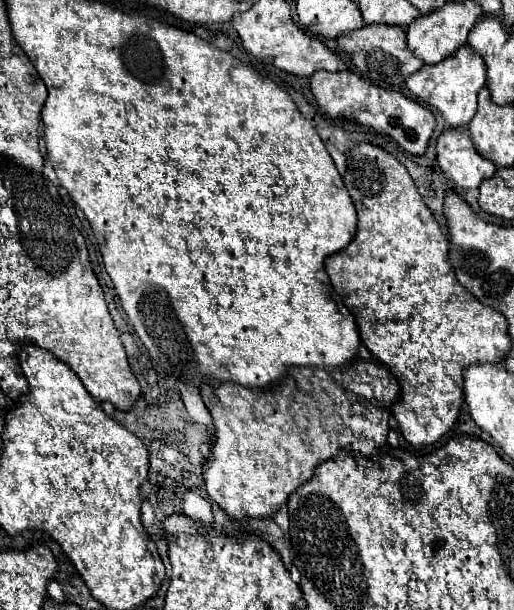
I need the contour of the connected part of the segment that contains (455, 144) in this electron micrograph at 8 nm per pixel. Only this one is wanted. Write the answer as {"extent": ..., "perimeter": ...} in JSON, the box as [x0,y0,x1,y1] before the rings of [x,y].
{"extent":[437,130,497,190],"perimeter":[[[467,130],[441,132],[437,138],[437,164],[445,178],[463,190],[479,188],[479,184],[497,170],[493,162],[477,154]]]}

